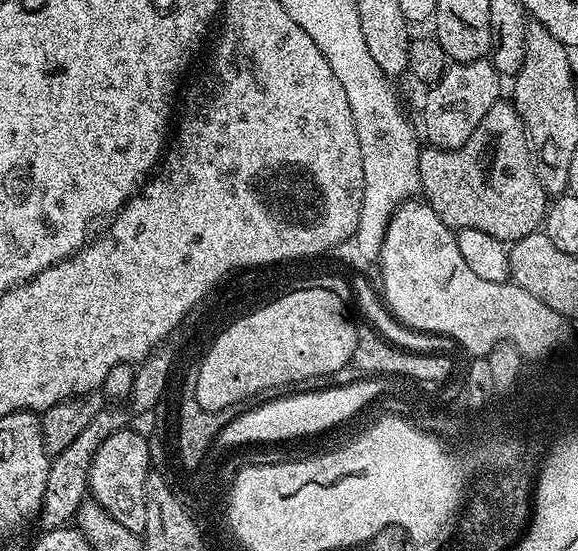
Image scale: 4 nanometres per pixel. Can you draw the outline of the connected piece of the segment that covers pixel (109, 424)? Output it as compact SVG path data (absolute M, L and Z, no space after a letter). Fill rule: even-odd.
M107 405L99 413L95 413L91 425L87 425L87 429L83 429L83 433L79 433L79 437L75 437L75 441L67 445L67 449L52 456L49 465L49 484L39 512L39 523L42 523L40 525L42 528L64 527L76 516L78 508L87 499L93 454L97 452L102 441L111 437L111 433L119 433L129 426L129 411L125 405Z

